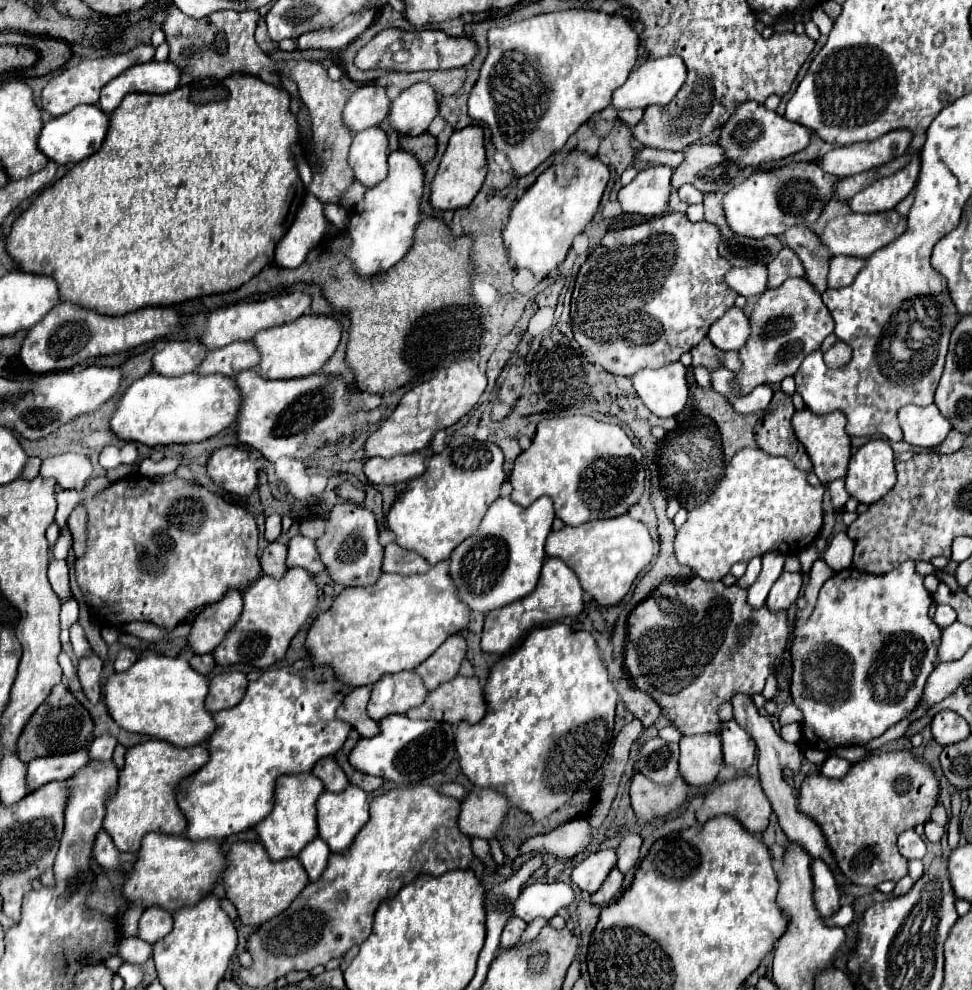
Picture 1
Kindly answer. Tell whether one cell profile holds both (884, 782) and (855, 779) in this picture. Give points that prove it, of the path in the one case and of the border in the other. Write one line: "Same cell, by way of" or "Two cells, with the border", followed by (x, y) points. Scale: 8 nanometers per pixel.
Same cell, by way of (868, 789)

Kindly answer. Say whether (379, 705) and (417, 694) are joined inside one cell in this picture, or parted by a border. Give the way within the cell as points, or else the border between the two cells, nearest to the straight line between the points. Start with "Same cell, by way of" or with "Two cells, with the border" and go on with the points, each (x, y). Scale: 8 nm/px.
Same cell, by way of (397, 705)

